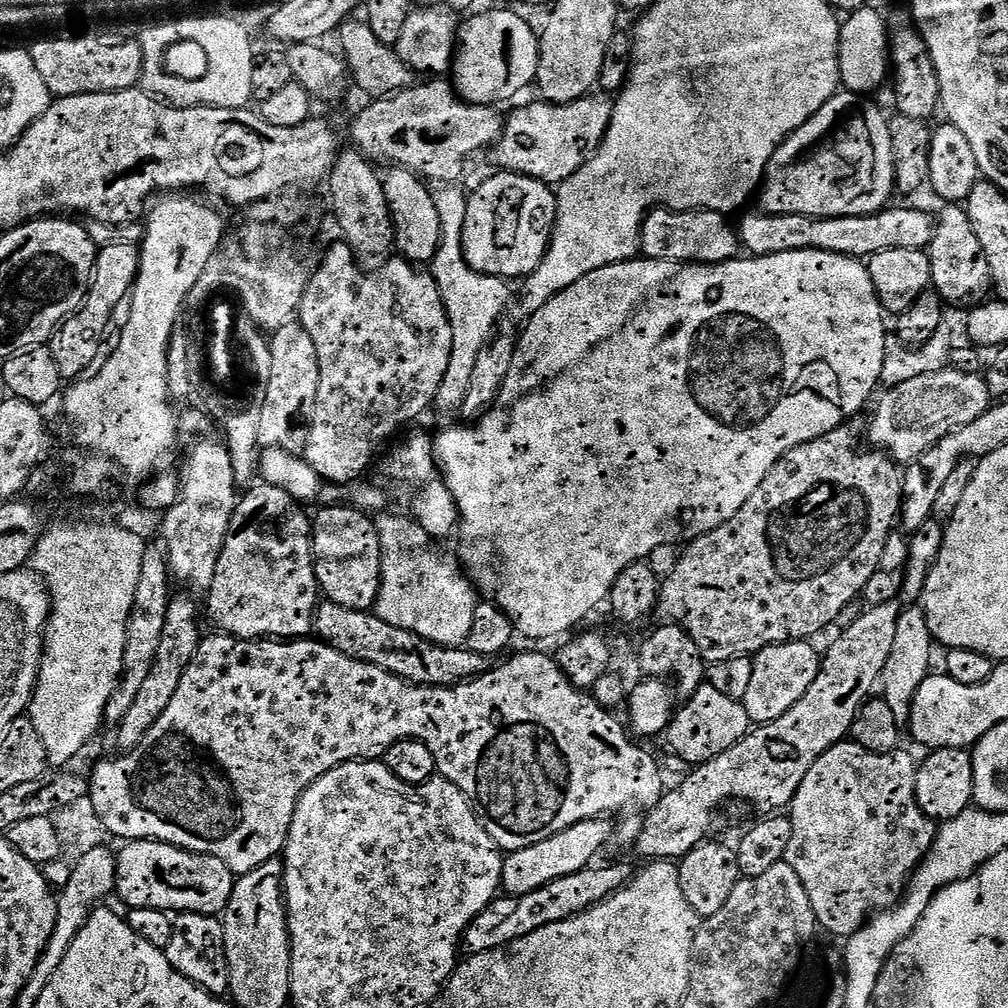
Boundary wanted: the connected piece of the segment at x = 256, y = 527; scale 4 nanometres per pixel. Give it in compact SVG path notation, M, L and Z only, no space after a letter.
M261 483L260 487L249 491L237 503L236 512L232 515L232 526L228 530L228 537L224 543L222 554L218 558L218 566L216 567L216 577L212 583L208 596L208 612L212 615L212 620L216 624L220 624L219 631L221 633L237 636L240 640L257 639L258 634L271 634L276 638L308 638L314 632L314 617L318 607L318 599L321 595L320 583L316 581L316 560L312 550L312 526L313 521L310 516L303 512L305 510L293 496L286 494L286 490L278 490L273 484Z

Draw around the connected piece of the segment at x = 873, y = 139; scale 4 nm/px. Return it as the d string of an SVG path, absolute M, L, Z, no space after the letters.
M840 98L829 100L826 106L822 106L819 113L821 117L840 116L843 112L852 117L841 128L834 129L829 136L828 131L832 128L830 121L816 118L806 122L772 155L772 163L764 174L762 191L758 196L761 204L759 207L767 215L869 216L871 212L881 211L889 203L888 195L894 192L896 182L896 159L890 138L890 120L889 117L884 117L883 110L878 105L871 104L868 98L861 100L864 100L861 104L848 104L845 108Z

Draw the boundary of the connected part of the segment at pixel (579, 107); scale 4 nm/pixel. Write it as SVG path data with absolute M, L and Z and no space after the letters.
M589 95L572 104L524 104L507 113L500 139L491 149L496 168L559 186L596 155L612 124L613 97Z

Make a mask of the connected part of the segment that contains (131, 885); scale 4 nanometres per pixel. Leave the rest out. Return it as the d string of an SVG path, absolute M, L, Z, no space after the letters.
M134 840L121 848L115 857L116 892L129 909L159 908L169 914L197 912L215 917L228 911L237 877L222 858L188 852L160 840Z

